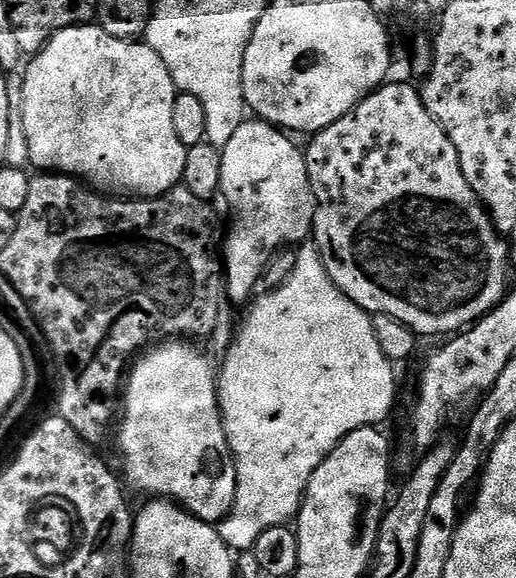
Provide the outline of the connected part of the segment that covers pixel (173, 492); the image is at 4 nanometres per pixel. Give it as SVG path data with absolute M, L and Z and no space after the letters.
M180 338L164 343L168 344L153 352L145 351L131 365L126 376L118 436L120 432L120 456L124 459L127 483L132 483L140 492L149 492L149 497L167 498L186 509L191 516L216 526L230 514L236 497L236 458L228 445L220 413L218 368L213 357L207 351L199 352L192 345L195 343Z

